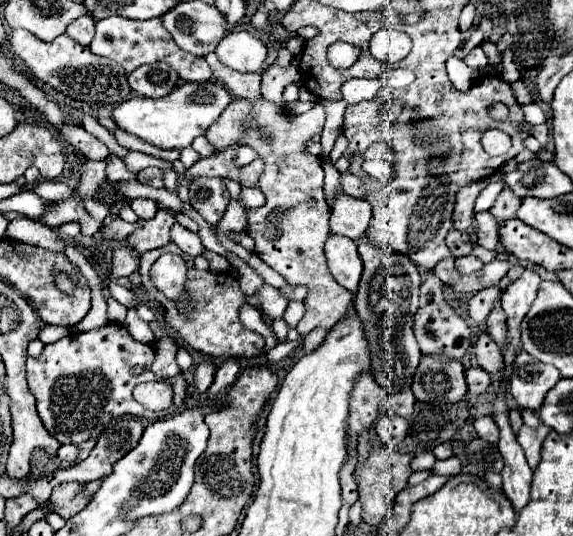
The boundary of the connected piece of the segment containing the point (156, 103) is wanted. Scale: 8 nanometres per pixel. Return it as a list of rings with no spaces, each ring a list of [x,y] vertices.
[[[206,81],[206,83],[182,83],[178,85],[170,95],[162,99],[144,99],[144,97],[132,97],[124,103],[120,103],[112,111],[112,119],[122,131],[128,131],[156,147],[162,149],[184,149],[188,147],[198,135],[204,135],[214,121],[222,115],[222,111],[232,101],[232,95],[224,85],[218,81]]]

